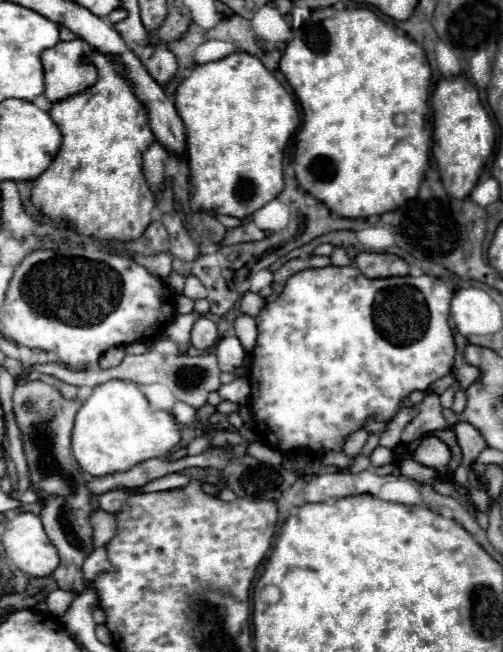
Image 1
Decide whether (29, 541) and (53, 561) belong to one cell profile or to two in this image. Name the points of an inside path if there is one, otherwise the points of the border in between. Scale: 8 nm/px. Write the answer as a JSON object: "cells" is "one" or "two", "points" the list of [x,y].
{"cells":"one","points":[[44,551]]}

